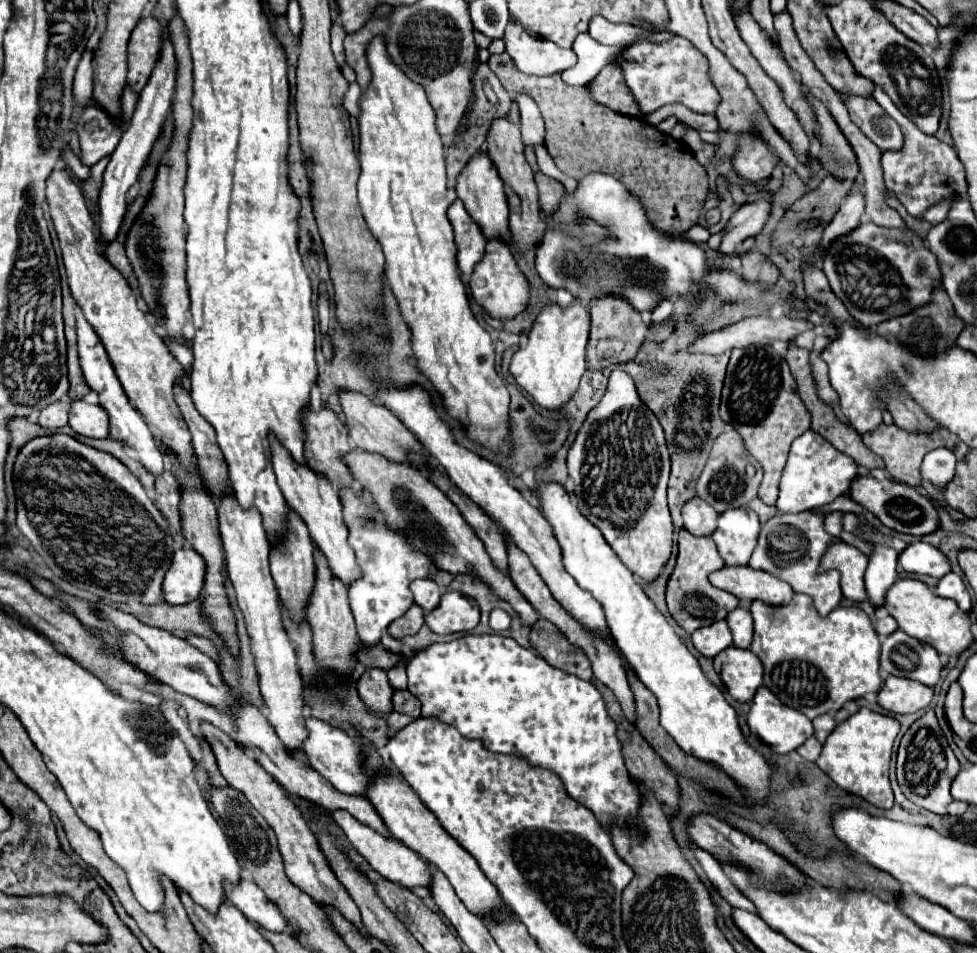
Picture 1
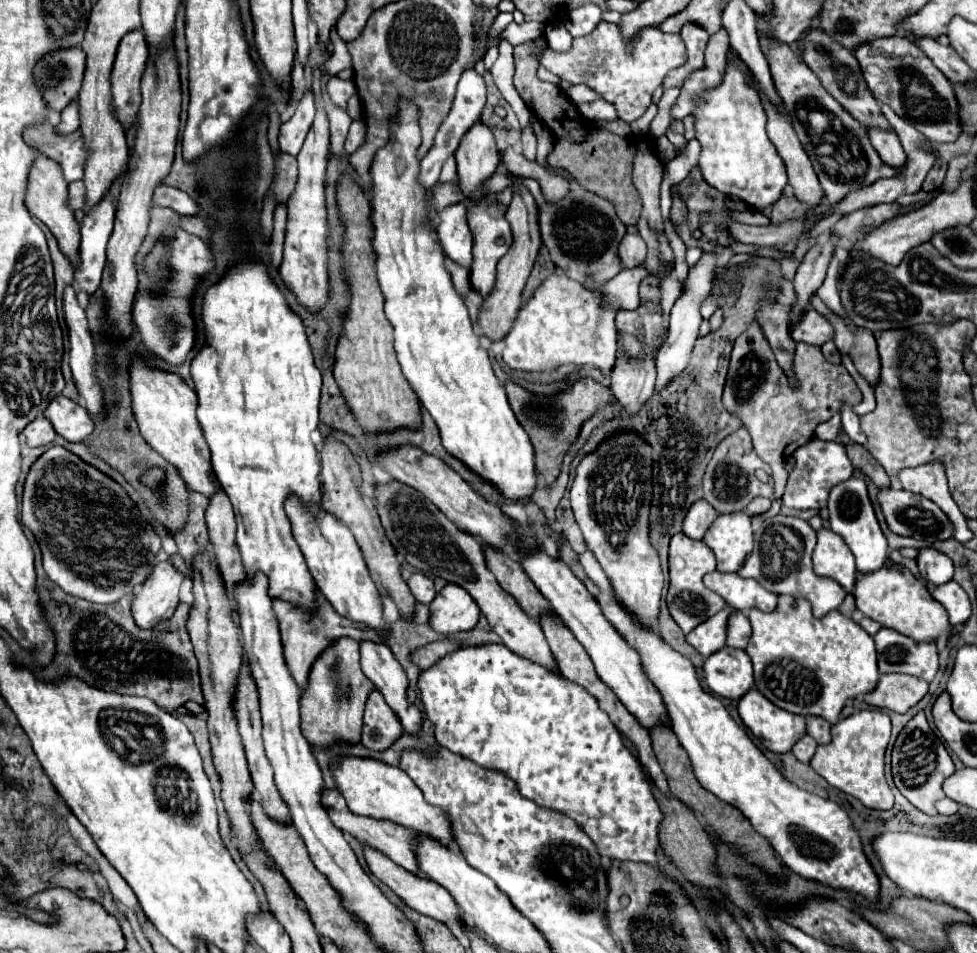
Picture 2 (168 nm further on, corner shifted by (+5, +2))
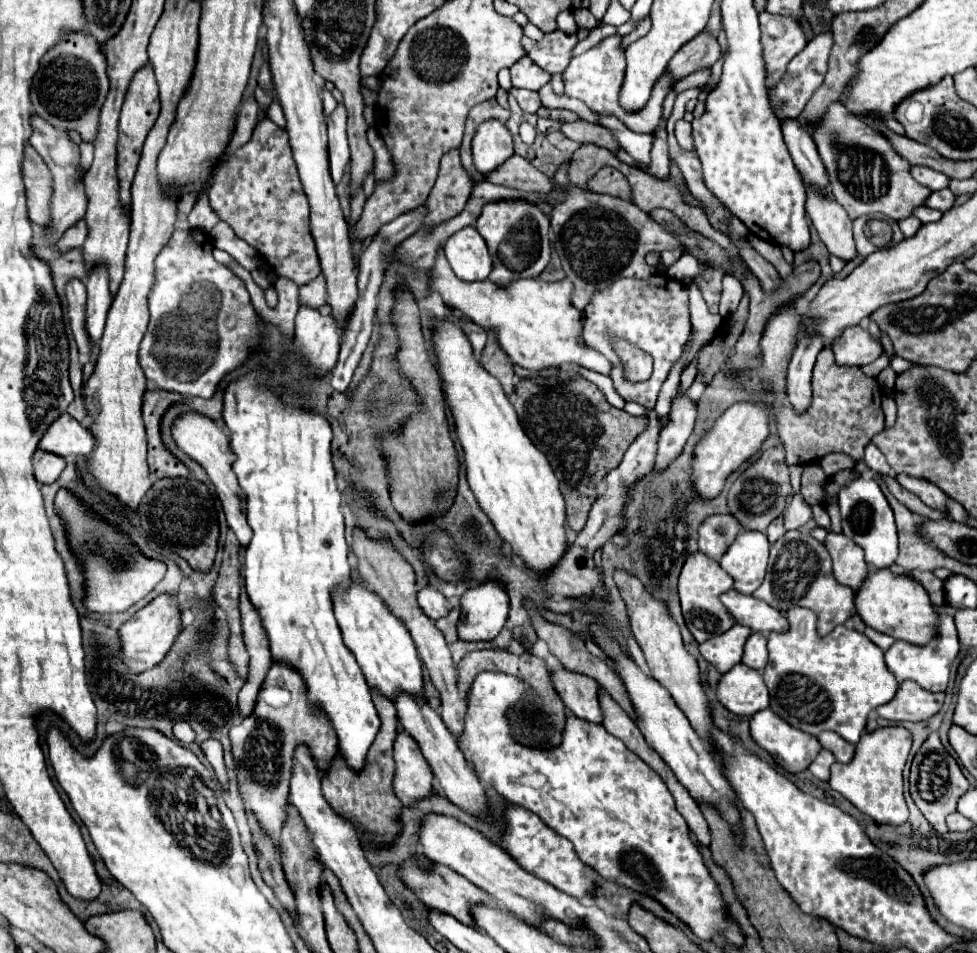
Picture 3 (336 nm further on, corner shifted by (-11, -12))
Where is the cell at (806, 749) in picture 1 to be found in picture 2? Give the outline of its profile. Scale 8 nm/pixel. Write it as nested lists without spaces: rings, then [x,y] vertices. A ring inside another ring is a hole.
[[[804,736],[804,738],[800,738],[796,744],[794,744],[794,748],[792,748],[792,754],[800,760],[800,762],[810,762],[810,758],[814,756],[814,752],[816,752],[816,740],[812,738],[812,736]]]

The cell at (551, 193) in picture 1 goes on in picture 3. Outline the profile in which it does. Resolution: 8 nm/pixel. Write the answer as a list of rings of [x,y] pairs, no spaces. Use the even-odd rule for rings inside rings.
[[[516,154],[512,158],[508,158],[500,168],[496,168],[496,172],[490,172],[484,178],[492,184],[516,188],[526,194],[532,192],[532,186],[546,186],[548,188],[546,192],[552,190],[552,180],[546,174],[542,174],[540,170],[536,170],[526,158],[520,158]]]

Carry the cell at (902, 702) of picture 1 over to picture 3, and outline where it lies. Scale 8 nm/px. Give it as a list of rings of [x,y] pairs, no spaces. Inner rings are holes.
[[[902,682],[896,696],[876,712],[892,722],[922,722],[932,718],[944,702],[944,694],[922,690],[916,682]]]

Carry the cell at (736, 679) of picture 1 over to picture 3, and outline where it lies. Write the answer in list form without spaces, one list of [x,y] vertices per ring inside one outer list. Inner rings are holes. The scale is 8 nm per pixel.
[[[742,662],[722,674],[716,698],[736,716],[754,716],[768,708],[768,688],[762,680],[762,672],[752,670]]]

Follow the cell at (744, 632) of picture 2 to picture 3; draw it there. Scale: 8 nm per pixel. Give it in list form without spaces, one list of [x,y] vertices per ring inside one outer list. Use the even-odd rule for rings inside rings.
[[[752,632],[744,646],[744,664],[748,664],[754,670],[764,670],[768,662],[768,650],[766,650],[766,636],[760,632]]]

